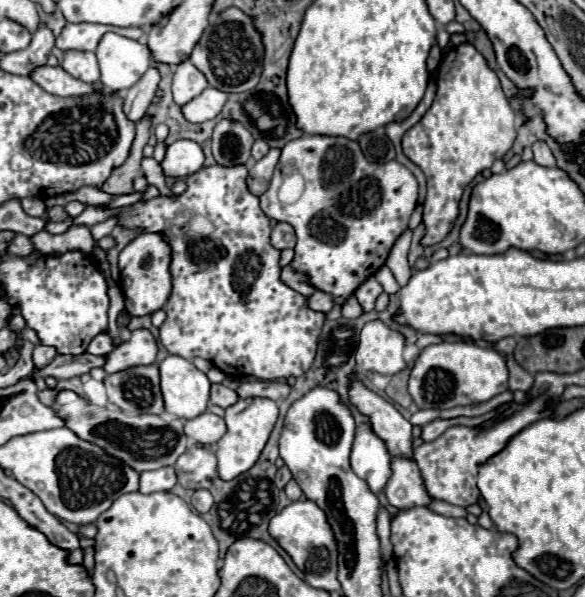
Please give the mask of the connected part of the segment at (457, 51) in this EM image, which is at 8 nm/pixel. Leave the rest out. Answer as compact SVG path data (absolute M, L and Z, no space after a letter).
M463 43L459 47L453 47L437 69L437 95L433 105L423 115L423 119L403 135L403 153L415 165L419 165L427 177L427 197L423 203L425 235L421 237L423 247L437 245L451 233L453 223L459 217L459 201L463 197L465 187L481 171L489 169L493 161L501 159L511 149L513 141L515 141L515 111L509 105L505 93L501 91L495 71L487 67L487 61L483 59L481 53L475 51L473 45Z

